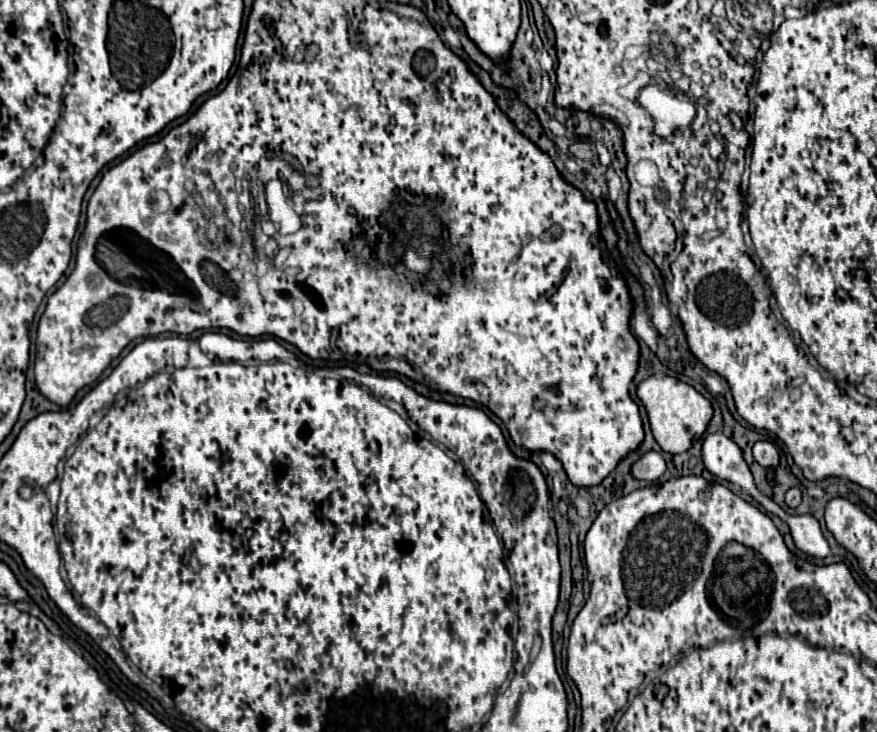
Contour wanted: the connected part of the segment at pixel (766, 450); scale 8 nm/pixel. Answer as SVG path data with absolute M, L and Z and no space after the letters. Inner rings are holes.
M769 439L760 440L753 446L753 458L769 468L769 470L777 470L780 463L780 453L777 446Z

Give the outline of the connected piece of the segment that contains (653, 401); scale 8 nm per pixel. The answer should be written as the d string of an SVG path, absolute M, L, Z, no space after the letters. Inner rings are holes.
M651 376L643 380L637 386L637 396L645 404L657 444L663 448L663 452L669 454L687 452L705 434L713 418L711 402L705 396L701 396L693 386L679 382L677 378L671 376Z

